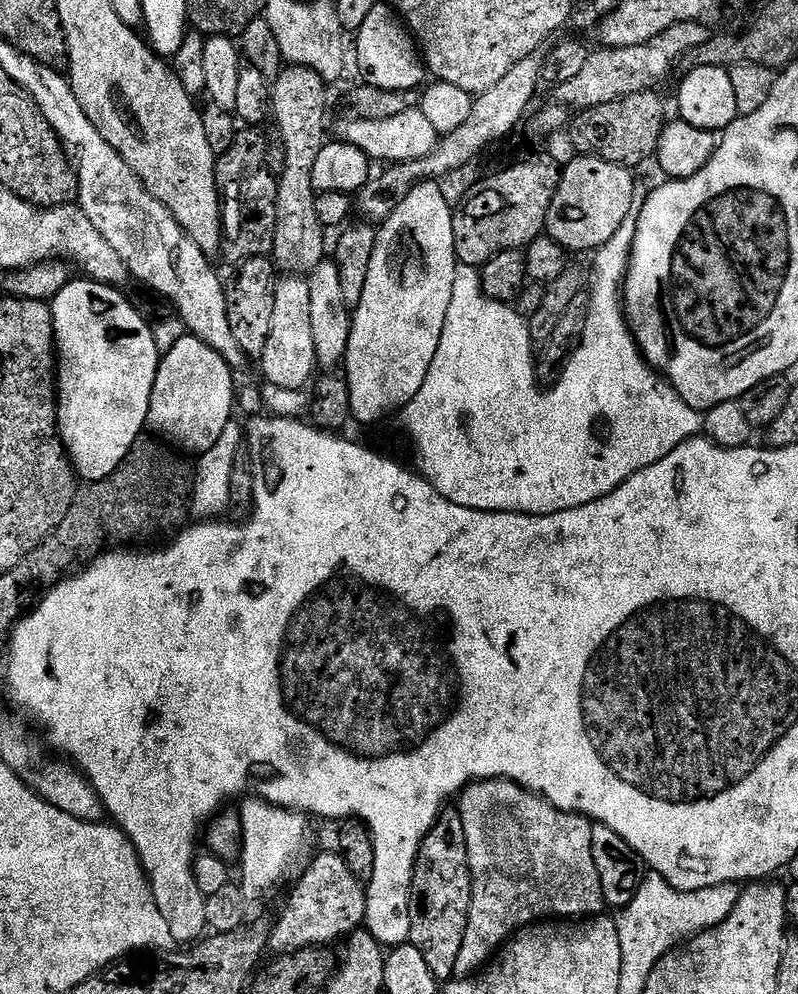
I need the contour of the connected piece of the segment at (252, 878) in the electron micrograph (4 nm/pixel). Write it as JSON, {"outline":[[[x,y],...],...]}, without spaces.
{"outline":[[[248,798],[243,801],[244,808],[239,809],[240,821],[244,830],[244,849],[240,851],[238,867],[242,891],[249,901],[260,900],[267,892],[272,892],[284,880],[284,875],[292,868],[292,863],[304,852],[304,843],[308,840],[309,817],[302,812],[293,812],[291,808],[277,808],[259,798]]]}

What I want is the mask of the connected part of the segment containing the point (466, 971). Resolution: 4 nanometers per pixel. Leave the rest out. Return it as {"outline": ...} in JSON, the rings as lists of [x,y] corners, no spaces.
{"outline":[[[513,780],[475,781],[469,784],[463,792],[459,793],[459,800],[458,811],[462,818],[462,826],[466,830],[468,865],[472,871],[472,901],[470,902],[470,914],[468,915],[468,925],[462,942],[462,950],[458,950],[457,977],[471,978],[477,975],[501,951],[505,941],[515,936],[517,932],[537,922],[548,922],[553,918],[592,918],[605,911],[606,905],[602,894],[602,886],[600,885],[598,866],[594,866],[594,854],[592,853],[594,847],[594,824],[587,816],[580,816],[577,812],[558,810],[549,800],[536,795],[535,792],[528,791],[527,788],[523,788],[521,784],[516,784]]]}

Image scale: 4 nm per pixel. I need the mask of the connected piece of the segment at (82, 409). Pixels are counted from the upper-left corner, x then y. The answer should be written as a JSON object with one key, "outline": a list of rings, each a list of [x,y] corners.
{"outline":[[[87,278],[69,279],[68,283],[56,296],[50,300],[52,317],[54,318],[54,334],[56,335],[56,354],[58,357],[58,399],[56,401],[56,424],[60,427],[60,440],[68,451],[68,459],[79,479],[84,482],[101,480],[118,470],[120,463],[126,458],[128,451],[134,446],[134,442],[141,439],[148,422],[150,410],[150,394],[154,390],[154,378],[158,374],[158,366],[162,355],[162,348],[156,345],[156,336],[152,333],[150,325],[144,321],[144,316],[123,296],[119,287],[111,284],[99,284],[97,280]]]}

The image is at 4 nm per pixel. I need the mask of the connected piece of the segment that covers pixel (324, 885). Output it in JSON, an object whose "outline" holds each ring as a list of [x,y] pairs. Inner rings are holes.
{"outline":[[[339,851],[320,852],[289,894],[288,909],[281,914],[276,926],[271,927],[268,947],[273,953],[283,954],[313,946],[328,946],[331,940],[357,931],[367,915],[365,885],[351,872]]]}

